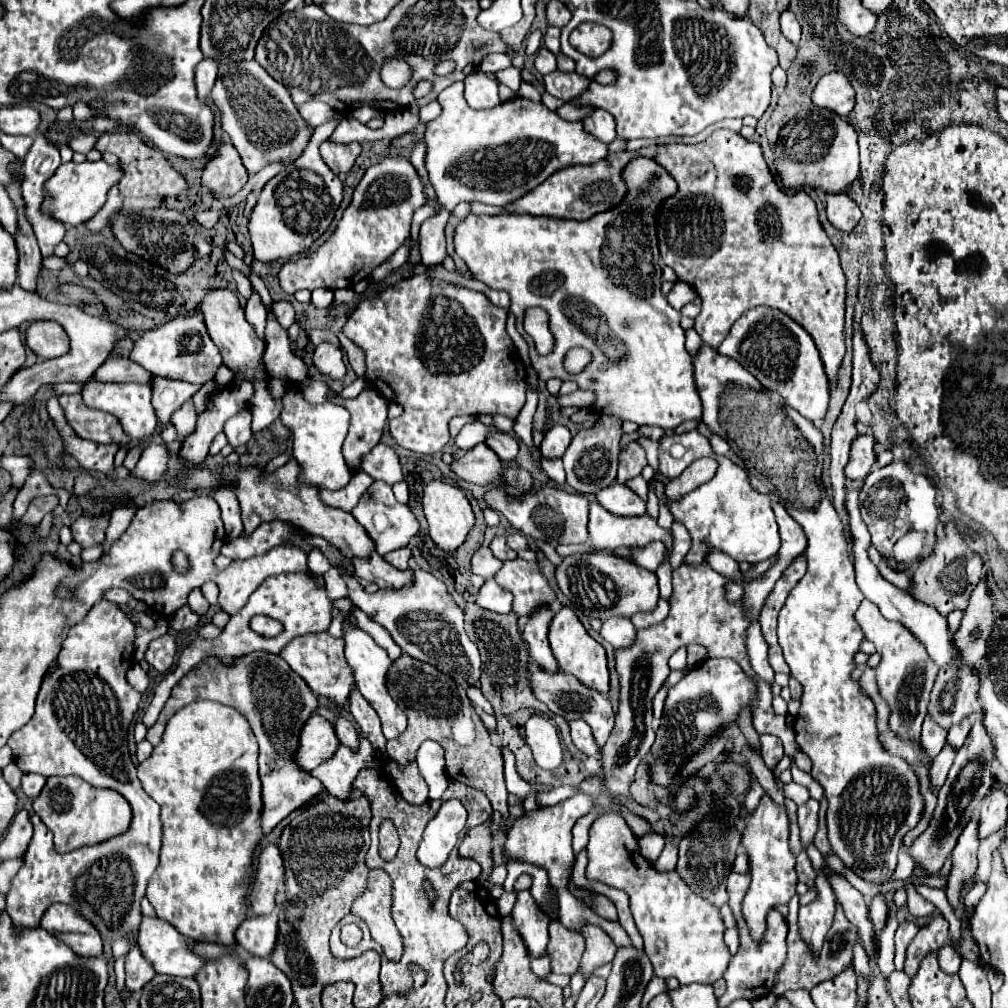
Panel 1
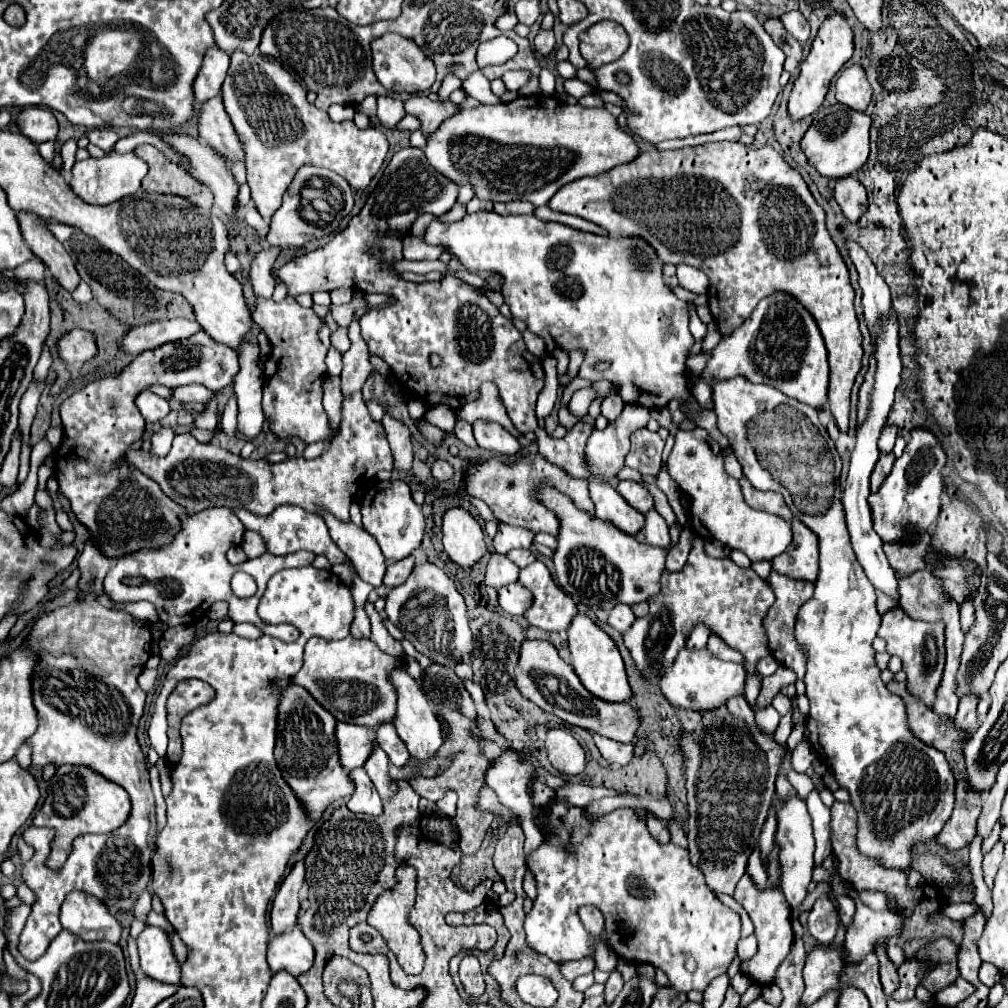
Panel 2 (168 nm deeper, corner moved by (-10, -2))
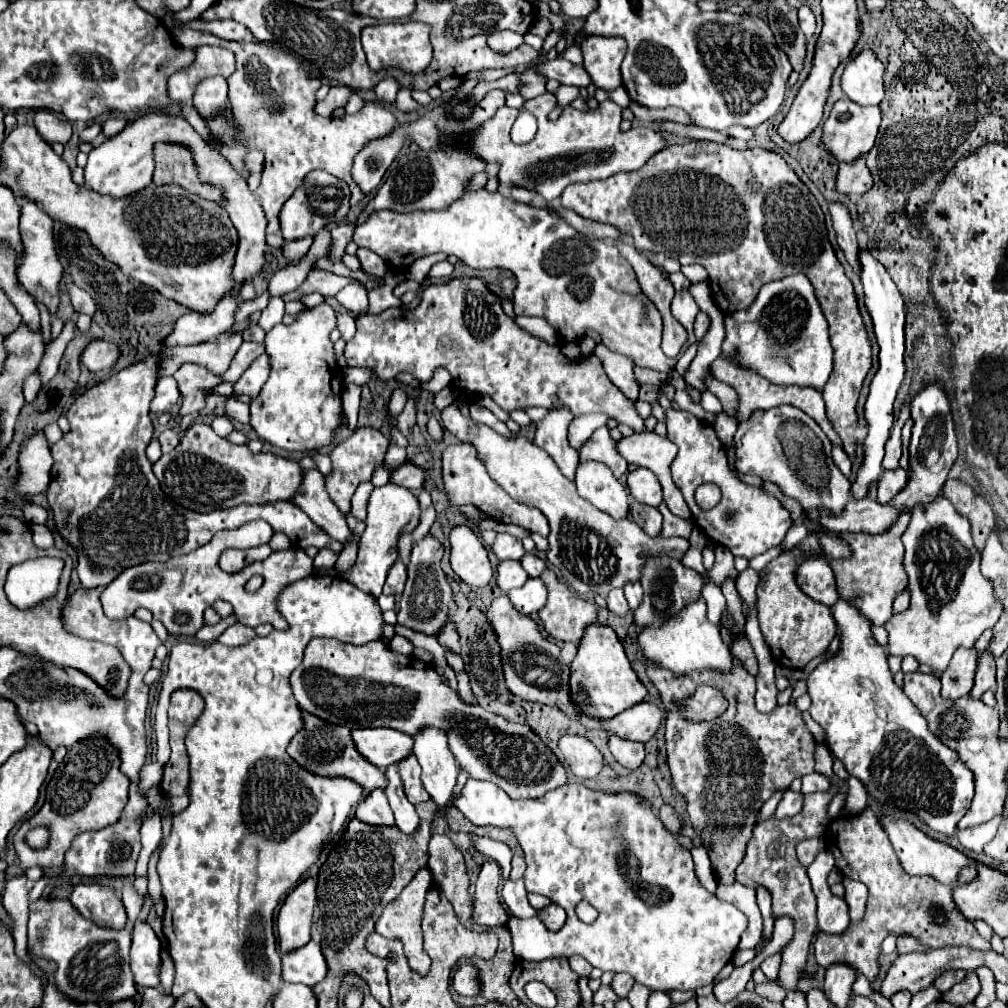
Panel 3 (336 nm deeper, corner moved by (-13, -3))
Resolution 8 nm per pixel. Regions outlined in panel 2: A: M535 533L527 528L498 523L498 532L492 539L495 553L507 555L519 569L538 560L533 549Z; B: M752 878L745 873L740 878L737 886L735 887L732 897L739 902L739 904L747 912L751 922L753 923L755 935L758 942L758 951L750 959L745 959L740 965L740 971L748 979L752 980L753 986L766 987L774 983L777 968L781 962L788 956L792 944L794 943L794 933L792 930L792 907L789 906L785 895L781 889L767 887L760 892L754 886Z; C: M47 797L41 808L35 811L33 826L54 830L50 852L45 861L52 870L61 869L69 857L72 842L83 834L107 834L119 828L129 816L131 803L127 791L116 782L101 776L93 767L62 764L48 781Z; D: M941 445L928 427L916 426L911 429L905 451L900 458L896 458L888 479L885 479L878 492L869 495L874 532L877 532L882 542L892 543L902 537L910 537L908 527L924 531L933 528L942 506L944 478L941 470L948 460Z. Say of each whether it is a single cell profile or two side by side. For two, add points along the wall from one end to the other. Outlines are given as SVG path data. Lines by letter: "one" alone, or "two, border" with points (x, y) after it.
A: two, border (532, 548), (513, 548), (505, 554)
B: one
C: one
D: one

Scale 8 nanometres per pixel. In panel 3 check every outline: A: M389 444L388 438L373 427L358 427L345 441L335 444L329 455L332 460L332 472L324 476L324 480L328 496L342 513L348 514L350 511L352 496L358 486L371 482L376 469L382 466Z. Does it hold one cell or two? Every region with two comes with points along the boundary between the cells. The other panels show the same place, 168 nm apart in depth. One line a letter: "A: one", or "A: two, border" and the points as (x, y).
A: one

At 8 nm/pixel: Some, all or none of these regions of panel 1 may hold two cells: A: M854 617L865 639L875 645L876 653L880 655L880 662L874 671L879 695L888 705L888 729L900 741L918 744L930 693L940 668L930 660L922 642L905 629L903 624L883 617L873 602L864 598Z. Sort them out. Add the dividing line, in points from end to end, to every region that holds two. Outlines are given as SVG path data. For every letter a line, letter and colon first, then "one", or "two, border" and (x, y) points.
A: one

